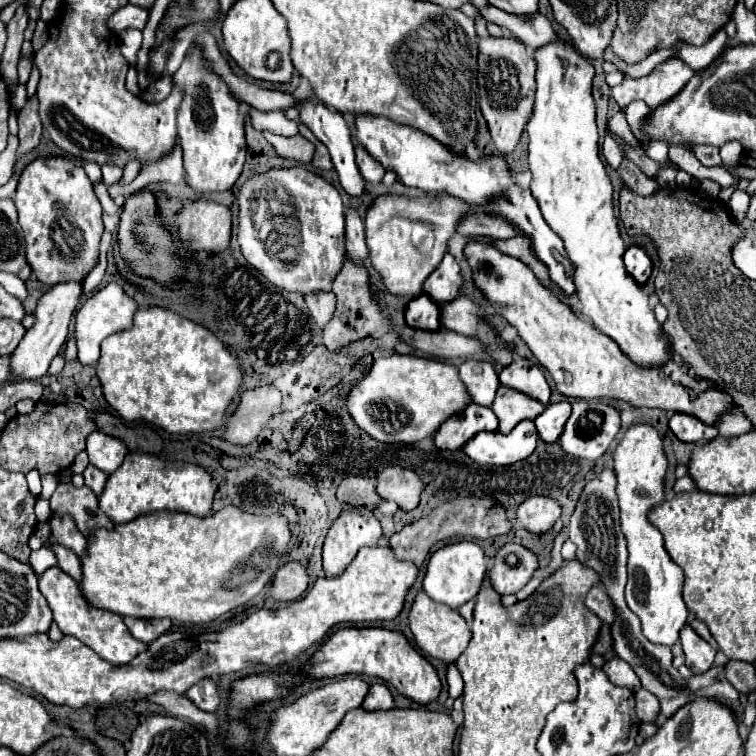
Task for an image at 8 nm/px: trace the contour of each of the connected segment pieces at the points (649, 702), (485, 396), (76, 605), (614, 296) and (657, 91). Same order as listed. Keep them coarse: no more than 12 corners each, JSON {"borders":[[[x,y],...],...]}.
{"borders":[[[647,689],[635,693],[637,717],[653,723],[659,701]],[[467,359],[459,373],[473,403],[489,407],[499,387],[491,361]],[[59,567],[39,575],[61,633],[127,665],[149,645],[119,615],[87,605]],[[537,49],[531,193],[581,315],[637,365],[671,343],[627,275],[593,67]],[[667,59],[641,79],[611,89],[621,107],[643,99],[649,109],[671,101],[695,71]]]}

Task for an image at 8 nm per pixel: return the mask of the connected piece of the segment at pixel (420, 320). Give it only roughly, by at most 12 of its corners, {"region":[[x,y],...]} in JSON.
{"region":[[427,295],[409,301],[405,319],[413,329],[439,331],[439,305]]}

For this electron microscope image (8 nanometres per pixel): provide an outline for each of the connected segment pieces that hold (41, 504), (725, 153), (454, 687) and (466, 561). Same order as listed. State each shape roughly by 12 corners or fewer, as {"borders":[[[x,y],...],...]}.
{"borders":[[[39,497],[35,503],[37,523],[47,521],[51,515],[49,501]],[[725,143],[721,159],[727,167],[739,163],[743,147]],[[455,665],[447,669],[449,697],[457,699],[463,693],[463,681]],[[471,541],[437,549],[423,589],[457,609],[479,593],[485,553]]]}

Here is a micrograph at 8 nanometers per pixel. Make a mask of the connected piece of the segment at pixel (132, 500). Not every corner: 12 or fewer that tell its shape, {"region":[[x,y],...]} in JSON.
{"region":[[129,453],[99,507],[113,523],[161,509],[207,517],[203,467]]}

